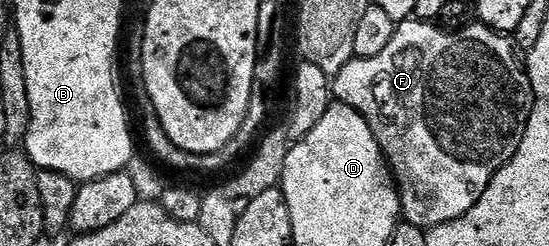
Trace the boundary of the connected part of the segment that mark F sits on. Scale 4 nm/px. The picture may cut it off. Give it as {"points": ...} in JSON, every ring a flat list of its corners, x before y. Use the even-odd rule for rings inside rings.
{"points":[[410,18,398,23,391,43,387,45,387,50,383,50,383,54,375,54,375,58,351,59,347,62,347,66,343,66,343,70,339,70,337,76,332,77,332,95,340,103,351,106,365,119,367,126,371,126,371,134,375,134,385,159,389,161,395,187,401,198,404,223,428,230,465,216,467,210,471,210,471,206,475,206,479,198,483,198,487,186,495,178,497,171,513,157,515,150,519,150,519,142,523,142,523,134,531,118,533,87,529,81,526,65,522,57,520,60,517,55,519,55,519,49,512,35,493,32,480,22,470,23,468,28,462,28,460,32,447,32,436,23]]}

